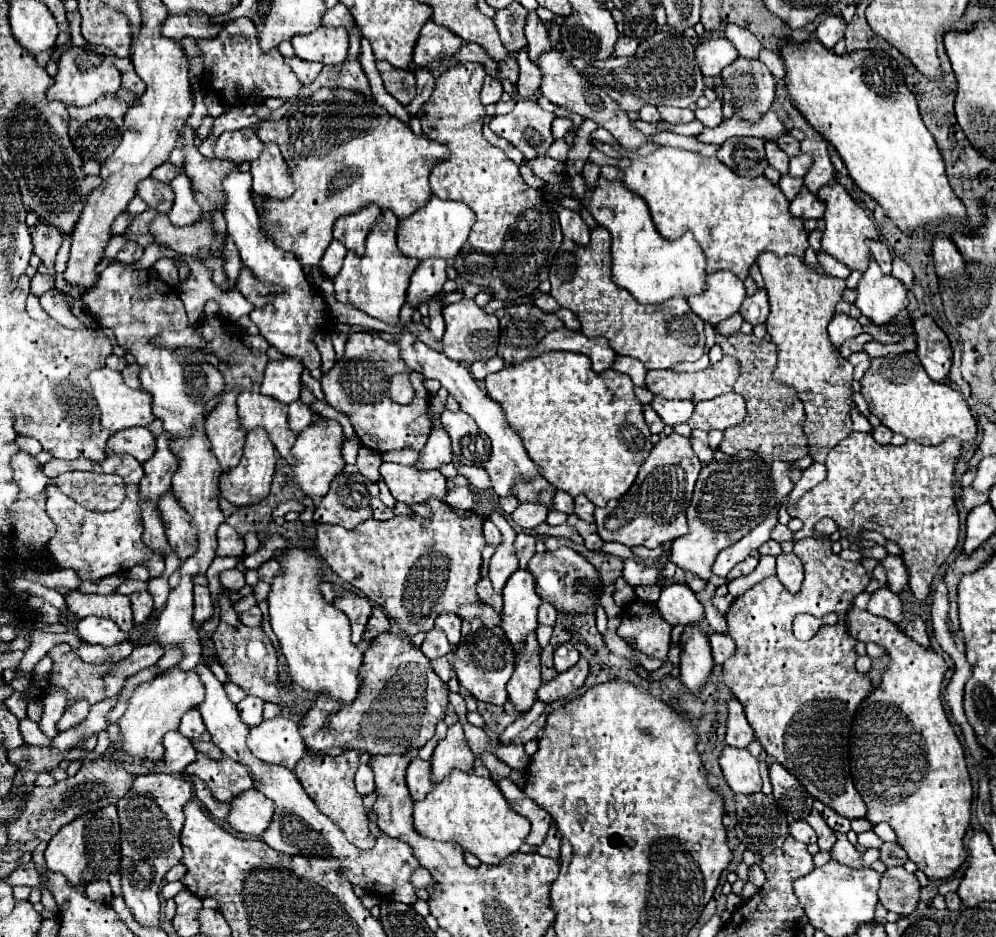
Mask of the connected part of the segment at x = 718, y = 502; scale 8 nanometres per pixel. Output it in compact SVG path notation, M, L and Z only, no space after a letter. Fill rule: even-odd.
M741 452L739 456L729 456L705 464L697 478L693 500L687 510L691 532L671 544L671 560L679 568L707 580L711 576L711 566L717 554L759 526L773 512L775 504L777 498L771 464L759 456Z

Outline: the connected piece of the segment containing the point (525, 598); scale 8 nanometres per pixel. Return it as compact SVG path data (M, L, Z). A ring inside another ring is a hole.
M517 570L503 588L503 616L501 628L511 642L515 656L525 648L525 638L537 630L537 610L541 598L535 592L535 578L531 572Z

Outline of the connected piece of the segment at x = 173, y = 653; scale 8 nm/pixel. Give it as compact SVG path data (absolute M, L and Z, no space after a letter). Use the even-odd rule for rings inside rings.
M167 648L167 650L165 650L165 654L157 660L157 664L155 664L155 666L157 666L159 670L165 670L165 668L175 666L181 658L183 658L183 652L181 652L179 648Z

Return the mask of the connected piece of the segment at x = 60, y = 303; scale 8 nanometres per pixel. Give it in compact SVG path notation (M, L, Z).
M57 290L45 292L45 294L41 296L41 306L43 306L43 310L45 310L51 318L55 318L57 322L61 322L63 326L78 330L88 329L69 312L69 306L67 306L67 302L65 302L65 296L63 296L61 292L57 292Z

